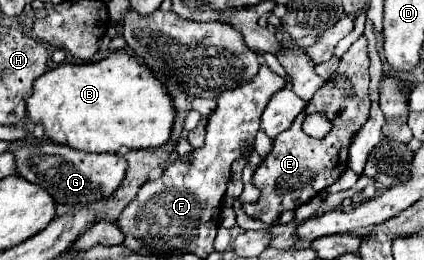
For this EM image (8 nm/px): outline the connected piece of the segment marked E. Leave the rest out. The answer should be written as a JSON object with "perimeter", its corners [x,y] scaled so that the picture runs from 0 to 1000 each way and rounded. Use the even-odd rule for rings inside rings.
{"perimeter":[[[851,138],[804,215],[804,238],[800,238],[795,269],[800,269],[800,285],[809,285],[809,292],[818,292],[828,308],[833,369],[814,362],[785,315],[767,315],[743,354],[743,369],[719,408],[719,423],[696,454],[686,492],[663,508],[644,538],[639,585],[620,608],[620,623],[601,654],[592,708],[616,731],[616,769],[606,785],[573,785],[573,808],[578,808],[583,831],[639,862],[639,854],[649,854],[658,838],[663,815],[696,808],[710,785],[743,762],[752,738],[762,738],[790,692],[800,692],[800,677],[818,654],[823,562],[828,562],[837,515],[870,462],[870,423],[875,423],[875,385],[870,385],[870,215],[866,215],[866,154],[861,154],[861,138]],[[748,423],[771,423],[771,454],[781,454],[781,477],[785,477],[776,515],[767,531],[757,531],[757,538],[733,531],[710,500],[710,477],[715,477],[719,446],[738,438]]]}

